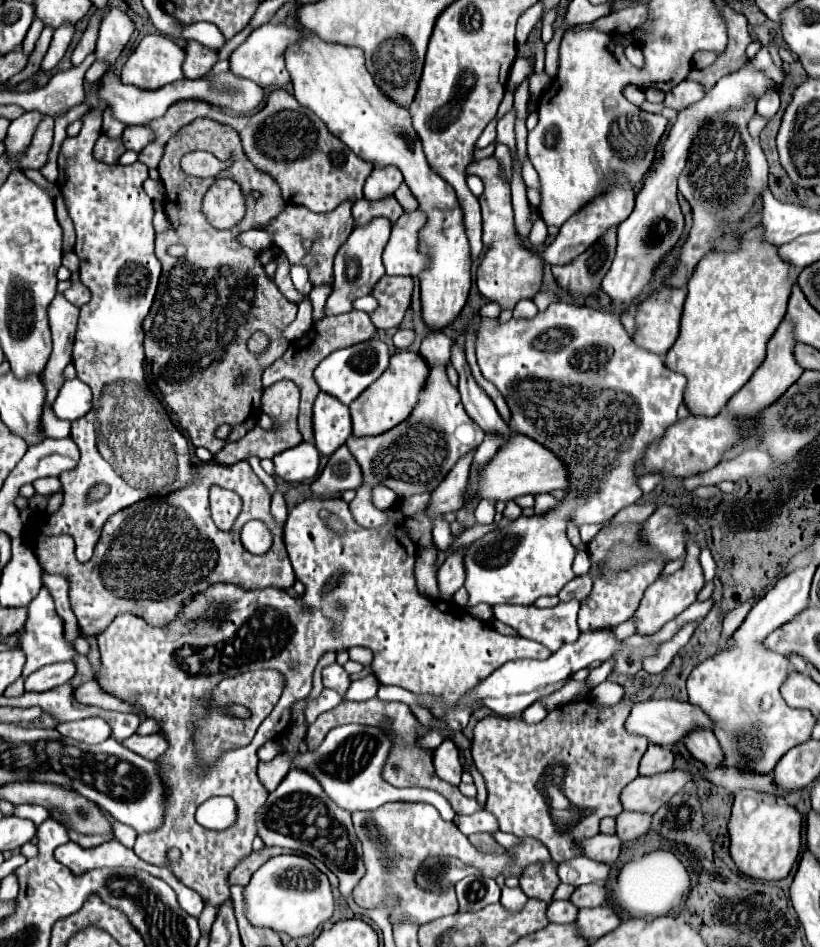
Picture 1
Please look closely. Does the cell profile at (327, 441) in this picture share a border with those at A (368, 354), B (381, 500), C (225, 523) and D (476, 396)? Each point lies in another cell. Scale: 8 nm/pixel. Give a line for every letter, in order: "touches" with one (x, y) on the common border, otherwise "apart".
A: touches (334, 397)
B: apart
C: apart
D: apart

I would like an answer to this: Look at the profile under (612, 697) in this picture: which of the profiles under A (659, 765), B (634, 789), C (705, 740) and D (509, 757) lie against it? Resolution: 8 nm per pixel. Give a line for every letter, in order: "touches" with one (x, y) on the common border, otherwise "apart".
A: apart
B: apart
C: apart
D: touches (605, 704)

